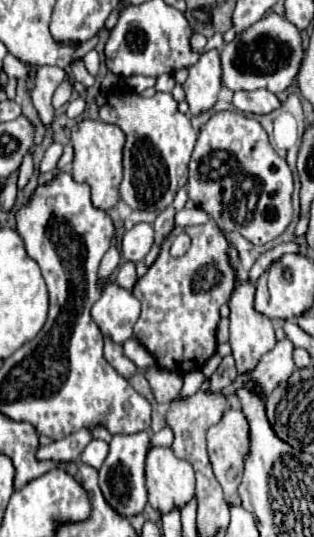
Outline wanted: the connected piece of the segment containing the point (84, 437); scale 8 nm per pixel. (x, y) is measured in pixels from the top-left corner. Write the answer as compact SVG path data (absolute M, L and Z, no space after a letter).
M82 428L58 442L42 446L36 452L36 458L38 460L52 460L52 462L76 462L76 460L80 460L80 454L90 440L92 440L90 430Z

